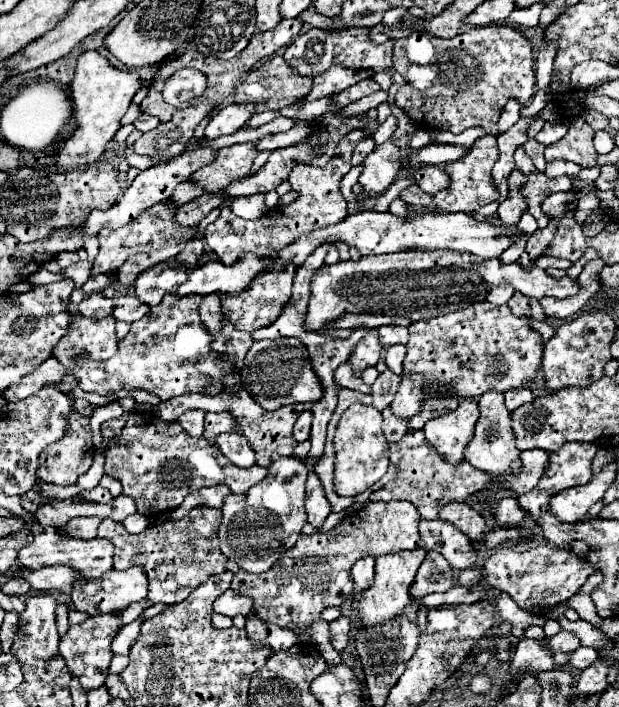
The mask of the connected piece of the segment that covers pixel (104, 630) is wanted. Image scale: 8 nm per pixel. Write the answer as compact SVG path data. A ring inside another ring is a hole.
M96 615L88 617L82 625L74 625L68 629L64 637L60 637L60 655L64 657L68 671L72 677L78 677L80 685L86 691L92 691L96 687L102 687L106 681L106 671L112 659L112 649L110 641L120 629L120 619L118 615Z

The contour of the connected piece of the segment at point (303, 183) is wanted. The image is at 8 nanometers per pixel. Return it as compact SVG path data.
M350 131L344 139L340 139L340 143L336 145L334 157L328 161L326 167L312 167L306 163L296 163L288 181L294 187L294 191L298 193L298 197L290 205L274 207L256 221L240 219L232 213L232 209L228 205L222 205L220 217L214 223L210 223L204 231L208 247L218 255L218 259L224 265L232 267L232 263L238 263L246 253L264 257L264 255L270 255L270 251L282 251L284 247L288 247L288 243L292 243L292 239L296 239L308 231L318 231L320 227L334 225L340 219L344 219L346 201L340 193L340 181L352 169L352 165L350 165L352 151L354 151L356 143L360 143L364 137L366 137L364 131Z

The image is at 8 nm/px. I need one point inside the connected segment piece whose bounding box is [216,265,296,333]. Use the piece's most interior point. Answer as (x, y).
(257, 306)

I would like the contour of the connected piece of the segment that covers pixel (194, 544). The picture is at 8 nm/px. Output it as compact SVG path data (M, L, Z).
M194 507L184 519L164 521L150 525L140 535L130 535L122 523L104 519L98 527L98 537L106 537L114 543L114 569L122 571L128 567L142 567L148 575L148 599L152 603L174 605L184 601L194 587L208 581L212 575L224 571L226 557L218 549L218 527L222 511L212 507Z

